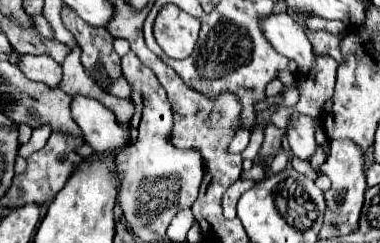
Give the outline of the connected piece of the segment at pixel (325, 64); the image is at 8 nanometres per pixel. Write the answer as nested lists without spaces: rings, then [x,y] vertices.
[[[318,58],[316,68],[310,72],[308,80],[300,84],[300,102],[294,106],[296,112],[318,118],[322,106],[334,94],[338,64],[334,58]]]

